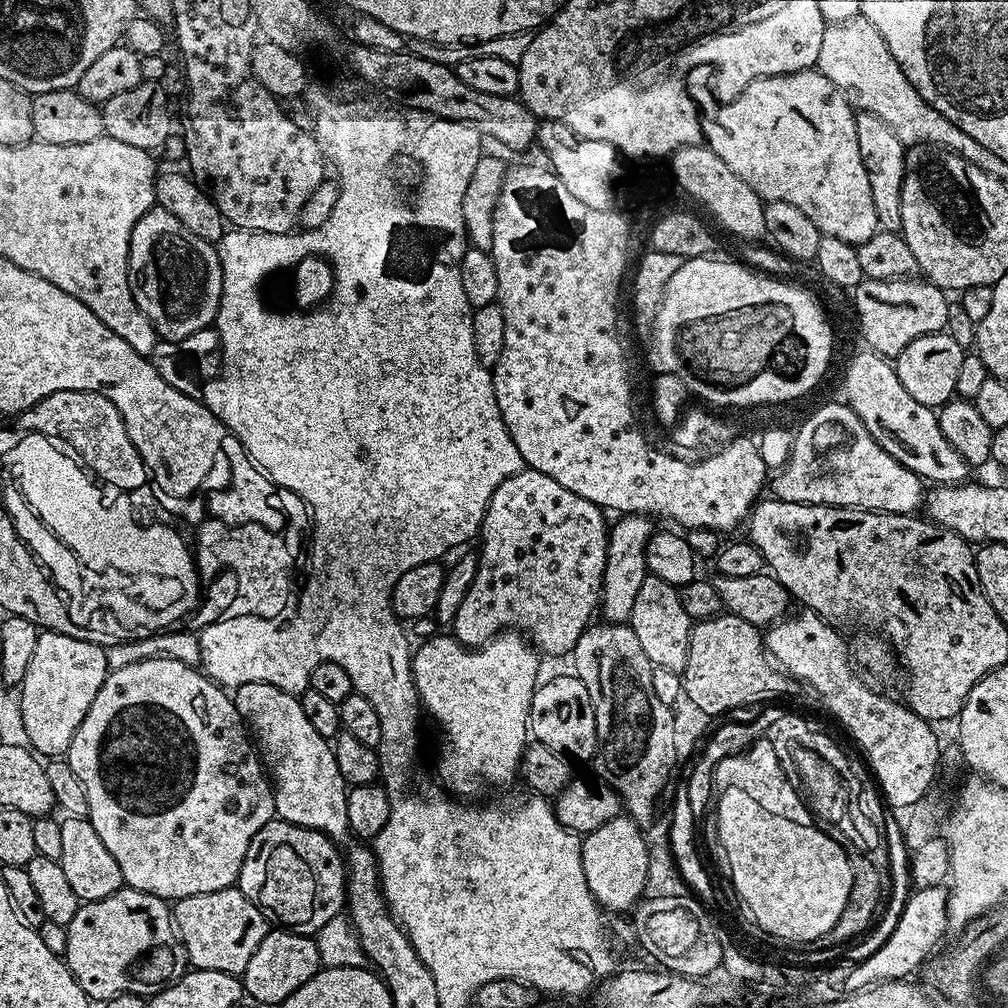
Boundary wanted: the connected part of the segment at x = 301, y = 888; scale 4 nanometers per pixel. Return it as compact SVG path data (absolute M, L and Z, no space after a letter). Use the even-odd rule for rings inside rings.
M273 818L254 834L254 842L246 850L239 890L263 910L269 921L277 920L281 929L315 937L326 922L346 908L346 860L336 848L337 841L324 832Z

